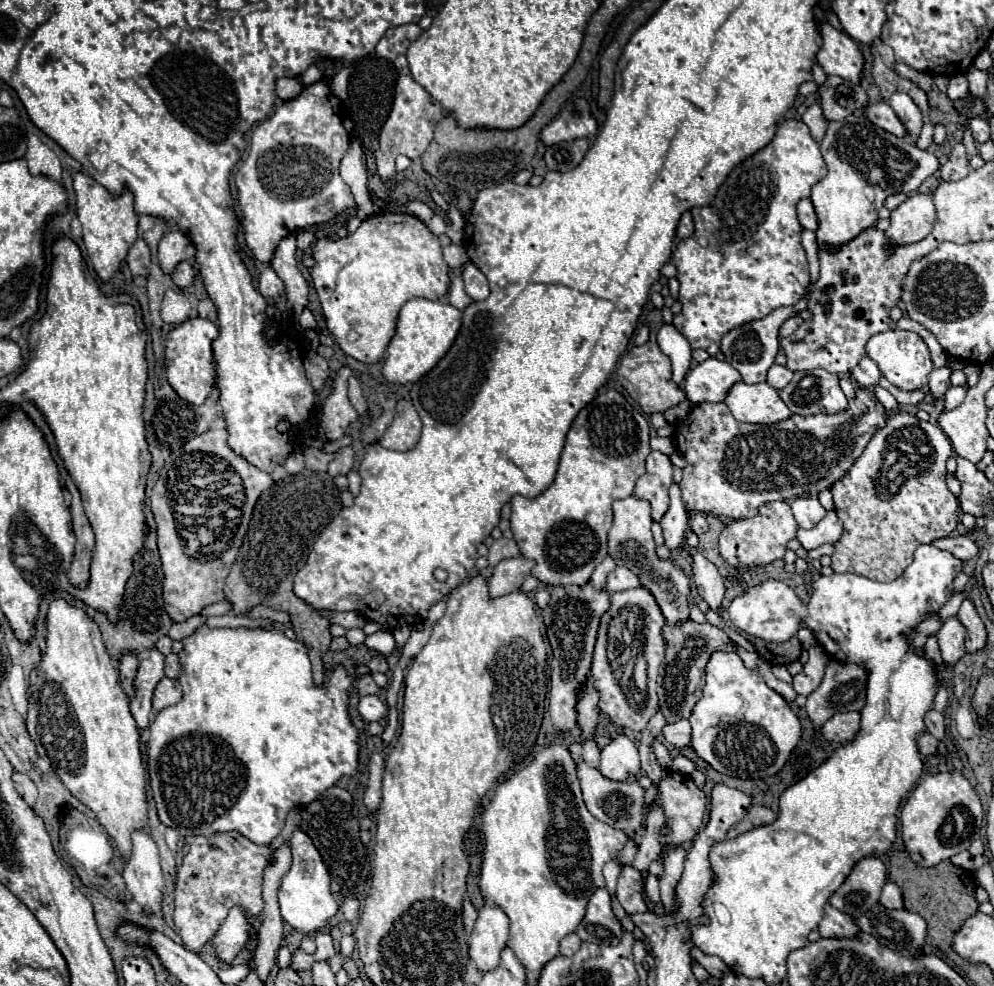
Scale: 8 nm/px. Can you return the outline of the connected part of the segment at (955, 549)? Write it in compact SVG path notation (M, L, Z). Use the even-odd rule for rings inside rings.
M945 536L945 538L937 538L935 540L937 548L949 550L953 556L961 558L961 560L971 560L977 558L977 546L969 536Z

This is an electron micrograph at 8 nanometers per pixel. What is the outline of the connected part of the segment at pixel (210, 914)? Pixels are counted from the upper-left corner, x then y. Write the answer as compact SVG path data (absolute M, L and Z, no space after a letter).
M217 832L211 836L195 836L189 844L187 854L183 856L183 862L179 866L177 882L175 882L175 912L173 920L179 930L179 936L183 938L183 944L187 950L199 952L203 944L209 942L209 934L217 930L217 926L225 920L225 914L233 906L245 906L249 914L253 914L257 920L263 920L263 898L261 898L261 884L263 884L263 868L271 860L271 846L257 846L249 838L245 838L239 832Z

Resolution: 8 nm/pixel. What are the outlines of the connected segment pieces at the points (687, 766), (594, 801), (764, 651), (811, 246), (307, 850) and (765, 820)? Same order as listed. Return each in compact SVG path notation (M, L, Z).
M677 756L677 758L673 758L673 766L671 766L671 770L689 776L689 774L695 770L695 764L693 764L689 758L685 758L685 756Z
M579 762L577 764L577 778L581 782L581 790L583 790L583 800L585 800L585 806L587 810L595 816L595 818L601 818L603 822L609 822L611 826L617 826L621 830L625 830L629 834L629 842L627 846L621 850L621 854L617 854L617 860L621 864L631 864L635 854L637 854L637 844L631 840L633 832L643 824L643 818L647 816L647 808L643 808L643 796L645 796L645 790L637 784L637 782L613 782L613 780L607 780L597 768L589 766L587 762Z
M747 636L747 640L757 648L757 654L759 654L761 658L765 658L771 666L791 664L791 662L797 660L799 654L801 654L801 644L799 644L797 638L791 638L791 640L781 642L781 644L765 642L763 638L757 638L757 636Z
M805 230L805 232L803 232L803 248L805 248L808 260L810 282L811 284L815 284L820 273L818 258L819 246L817 246L817 236L815 236L815 232L811 232L811 230Z
M295 830L289 846L293 852L293 866L287 872L287 876L283 878L281 888L279 888L281 916L297 932L311 936L329 924L329 920L337 914L339 904L337 904L337 900L333 900L333 894L329 890L327 866L323 864L323 858L321 858L319 850L313 846L311 838L305 832Z
M755 804L755 806L749 808L747 816L745 816L741 822L737 822L737 824L727 832L727 838L735 838L735 836L739 836L739 834L743 834L743 832L749 832L749 830L753 830L753 828L771 824L775 818L777 818L777 814L775 814L771 808L765 808L765 806Z

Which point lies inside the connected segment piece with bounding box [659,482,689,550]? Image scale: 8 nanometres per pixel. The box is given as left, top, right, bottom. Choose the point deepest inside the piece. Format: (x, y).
(674, 523)

